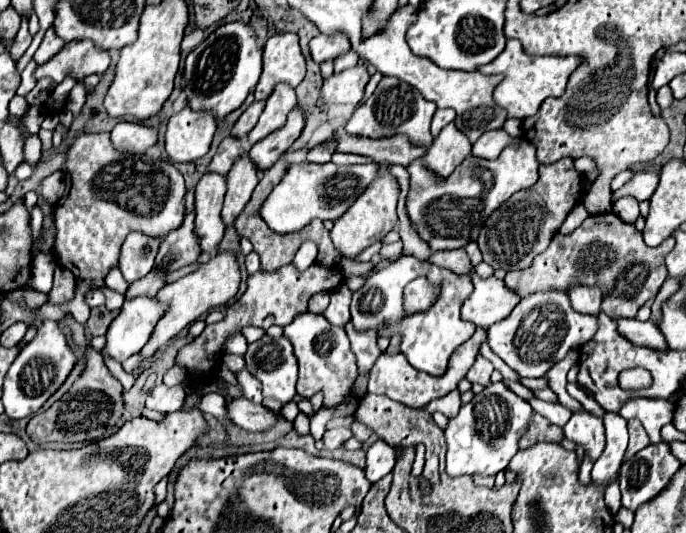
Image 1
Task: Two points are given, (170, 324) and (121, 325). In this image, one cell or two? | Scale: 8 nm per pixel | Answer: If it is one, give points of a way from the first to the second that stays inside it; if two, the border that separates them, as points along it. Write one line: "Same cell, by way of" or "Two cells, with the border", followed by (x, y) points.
Two cells, with the border (122, 363), (145, 347), (154, 331), (155, 325), (164, 315), (165, 307), (158, 304), (155, 297)

